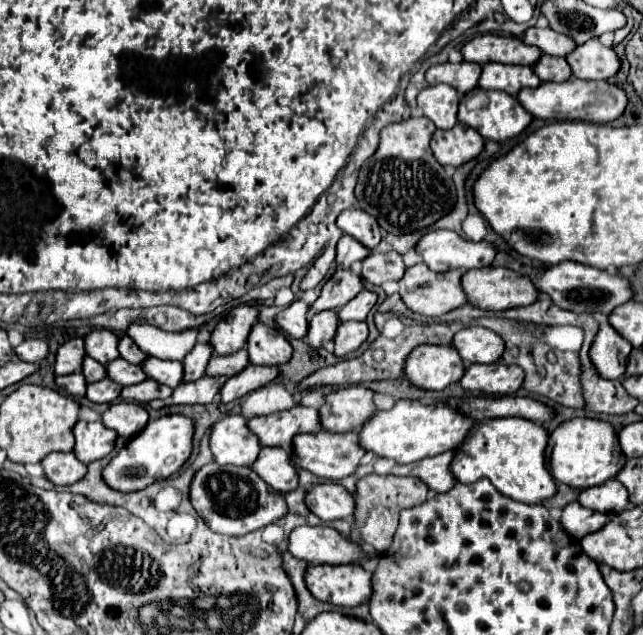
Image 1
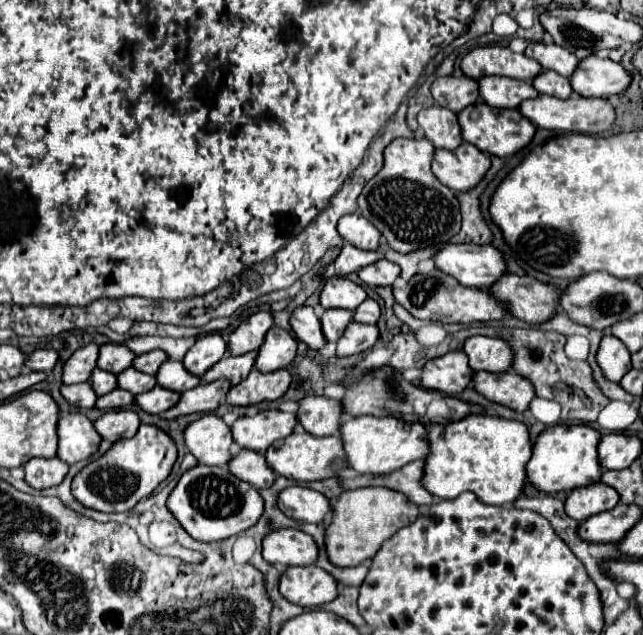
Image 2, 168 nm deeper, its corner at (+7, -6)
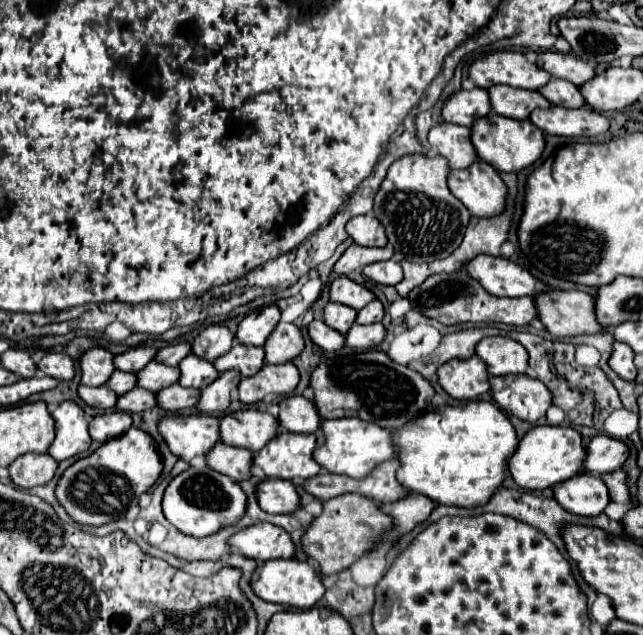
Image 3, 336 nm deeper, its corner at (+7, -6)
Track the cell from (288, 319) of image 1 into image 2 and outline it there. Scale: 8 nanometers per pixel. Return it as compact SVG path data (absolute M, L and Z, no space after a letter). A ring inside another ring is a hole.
M299 306L293 310L289 324L295 332L295 338L305 342L311 350L319 350L325 346L325 338L319 326L319 318L315 316L315 310L311 306Z

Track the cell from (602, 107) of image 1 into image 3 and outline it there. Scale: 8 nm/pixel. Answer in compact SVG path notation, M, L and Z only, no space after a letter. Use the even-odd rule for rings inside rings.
M551 106L547 110L535 110L531 122L543 132L567 138L595 138L609 130L609 120L595 110L567 110L563 106Z

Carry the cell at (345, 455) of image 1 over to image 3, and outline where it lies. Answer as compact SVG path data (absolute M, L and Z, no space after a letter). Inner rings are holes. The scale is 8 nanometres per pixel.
M277 430L277 436L253 454L253 466L259 466L267 478L307 480L319 474L319 464L313 460L313 448L323 440L321 434L295 434Z

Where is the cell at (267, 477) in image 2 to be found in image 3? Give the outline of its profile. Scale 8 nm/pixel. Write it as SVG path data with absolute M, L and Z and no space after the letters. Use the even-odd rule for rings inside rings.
M217 442L205 456L205 462L211 470L217 470L235 482L251 476L251 452L245 448L227 446L223 442Z

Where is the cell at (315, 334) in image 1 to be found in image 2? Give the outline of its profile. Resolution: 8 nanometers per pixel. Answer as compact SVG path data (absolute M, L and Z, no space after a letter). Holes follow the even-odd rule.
M331 308L331 310L323 312L321 326L323 326L323 336L325 336L326 344L319 350L319 353L325 359L336 356L337 340L341 338L343 330L347 328L347 324L351 320L353 320L353 312L351 310Z

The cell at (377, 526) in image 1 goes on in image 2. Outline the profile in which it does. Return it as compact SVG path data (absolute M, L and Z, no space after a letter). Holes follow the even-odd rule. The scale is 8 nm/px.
M355 488L345 490L333 506L333 522L325 534L325 546L329 560L335 566L357 566L375 556L379 546L395 534L395 530L407 526L419 516L419 506L409 502L397 490L391 488Z

